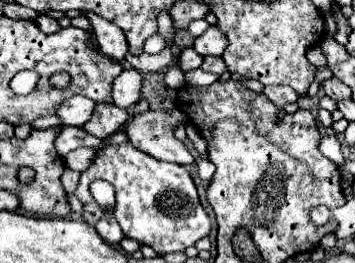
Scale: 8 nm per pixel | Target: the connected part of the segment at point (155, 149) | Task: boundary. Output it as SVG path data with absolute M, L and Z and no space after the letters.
M180 109L172 111L146 111L140 115L134 115L134 119L126 127L128 141L162 161L172 161L178 165L192 165L194 157L184 147L182 141L174 137L176 125L184 119L184 113Z

